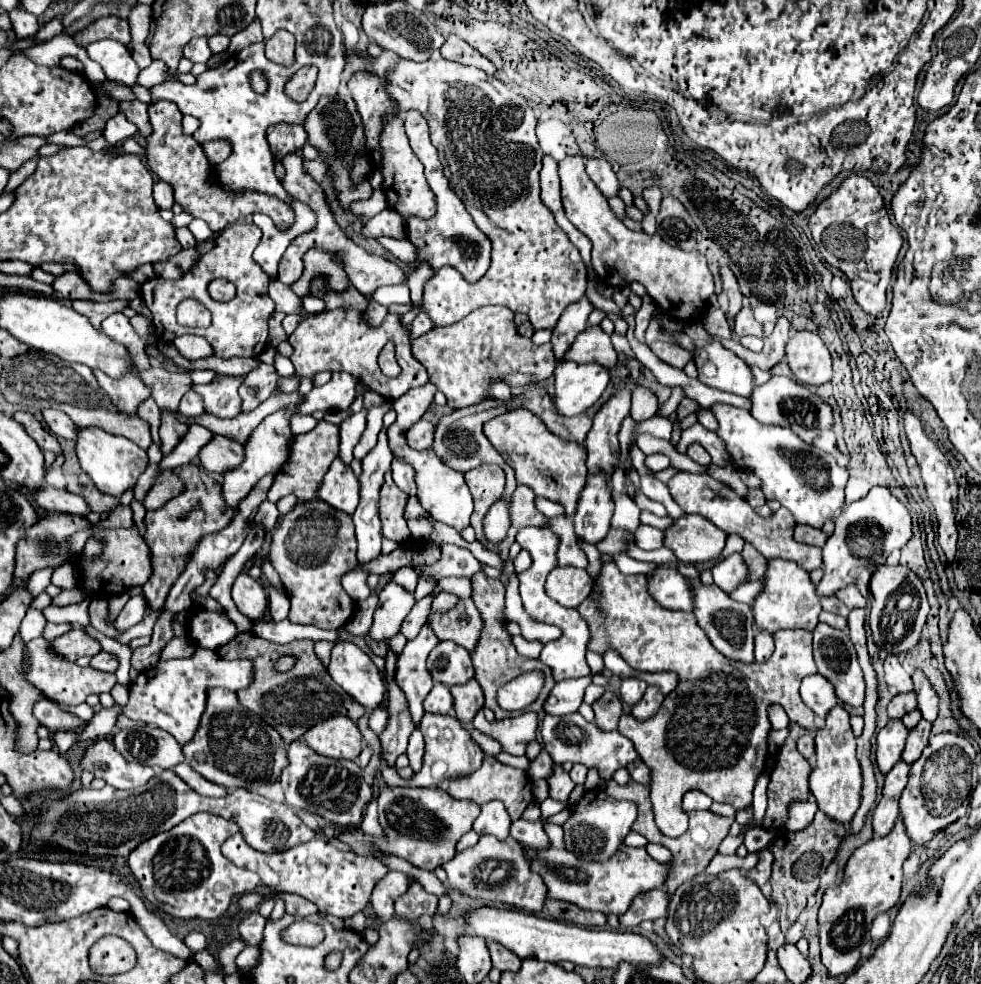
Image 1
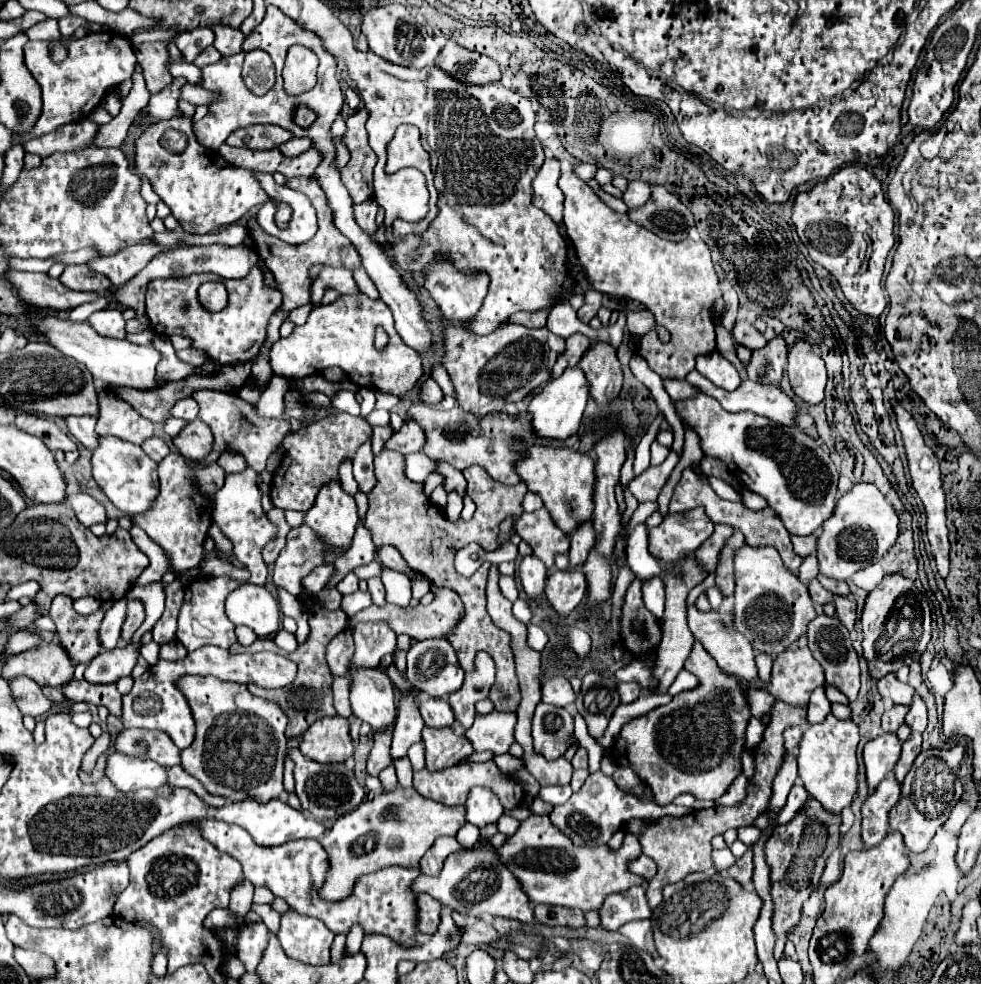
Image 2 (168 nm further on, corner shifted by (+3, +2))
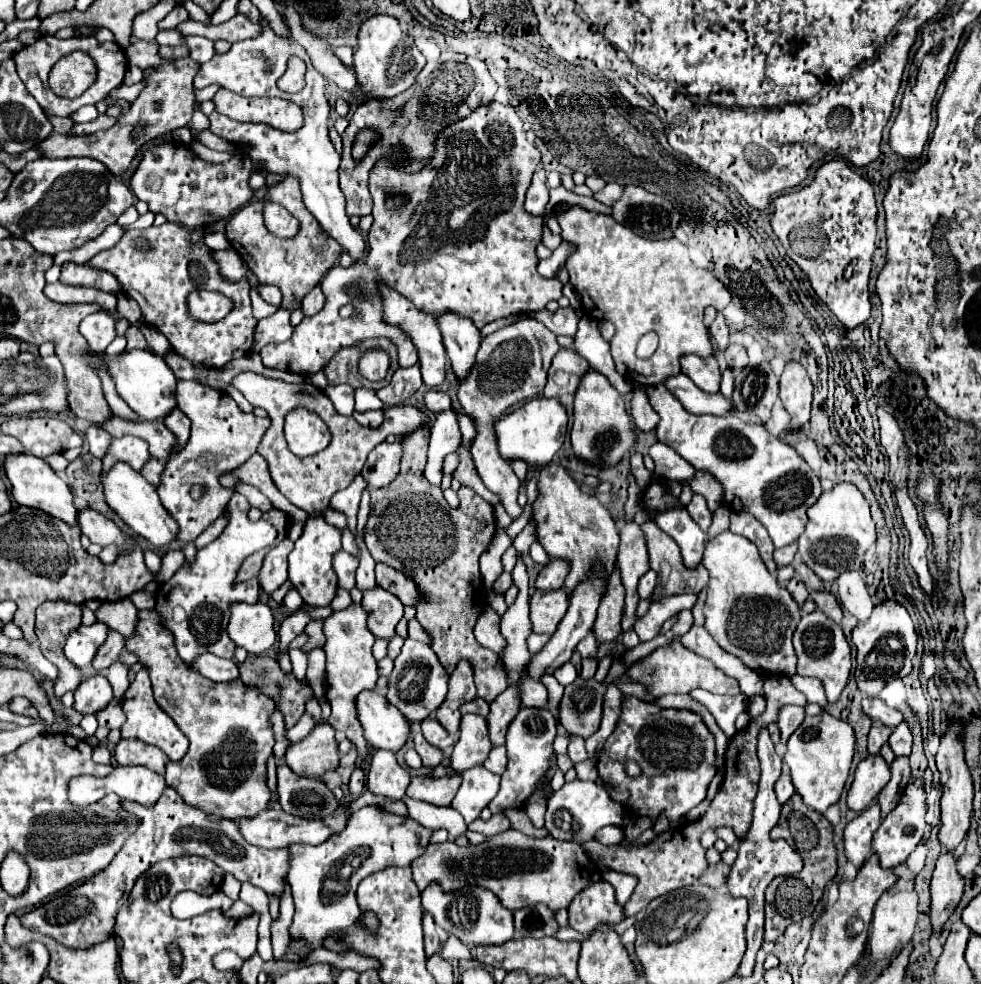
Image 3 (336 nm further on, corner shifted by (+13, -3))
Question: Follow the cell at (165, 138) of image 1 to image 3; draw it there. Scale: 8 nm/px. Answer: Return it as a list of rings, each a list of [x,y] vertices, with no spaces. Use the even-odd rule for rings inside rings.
[[[161,142],[151,152],[145,152],[131,178],[131,192],[137,200],[147,202],[153,214],[165,214],[169,222],[195,228],[229,218],[233,210],[247,204],[253,196],[247,184],[253,172],[253,162],[241,154],[233,154],[227,164],[207,164],[193,152],[181,152],[179,144]]]

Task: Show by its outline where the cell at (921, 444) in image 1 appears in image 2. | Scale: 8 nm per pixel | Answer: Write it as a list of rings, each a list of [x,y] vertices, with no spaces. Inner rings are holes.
[[[895,407],[895,415],[897,415],[897,425],[899,431],[903,435],[903,445],[905,445],[905,453],[907,453],[907,461],[909,461],[909,473],[913,479],[913,489],[917,491],[917,495],[921,497],[923,505],[925,505],[925,513],[927,513],[927,537],[931,543],[931,551],[935,555],[937,561],[937,571],[941,577],[947,577],[949,573],[949,529],[945,525],[945,491],[943,491],[943,481],[939,475],[939,459],[935,457],[935,453],[925,445],[923,435],[915,423],[915,419],[901,407]]]

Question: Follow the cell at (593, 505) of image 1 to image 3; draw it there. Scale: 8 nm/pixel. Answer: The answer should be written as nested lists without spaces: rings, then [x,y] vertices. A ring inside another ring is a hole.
[[[551,560],[537,576],[535,580],[535,588],[537,590],[559,590],[565,582],[565,576],[569,572],[569,564],[565,564],[563,560]]]

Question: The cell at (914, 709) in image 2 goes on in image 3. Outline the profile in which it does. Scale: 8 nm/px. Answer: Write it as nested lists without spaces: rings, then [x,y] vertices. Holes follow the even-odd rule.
[[[901,722],[901,724],[893,730],[893,734],[891,734],[891,738],[889,738],[889,746],[891,746],[891,750],[893,750],[893,754],[895,754],[897,758],[911,754],[911,732],[909,732],[909,728],[907,728],[905,722]]]

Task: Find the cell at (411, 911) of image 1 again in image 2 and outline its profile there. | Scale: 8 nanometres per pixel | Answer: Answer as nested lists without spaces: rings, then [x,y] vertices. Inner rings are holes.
[[[417,895],[417,903],[419,903],[419,923],[417,929],[421,933],[435,933],[437,925],[439,925],[439,913],[441,913],[441,903],[437,899],[431,899],[431,895]]]

